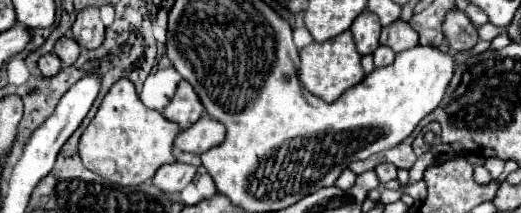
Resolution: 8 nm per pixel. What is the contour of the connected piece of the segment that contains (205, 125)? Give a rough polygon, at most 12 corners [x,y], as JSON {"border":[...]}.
{"border":[[204,115],[180,131],[180,151],[204,153],[220,145],[226,127]]}

